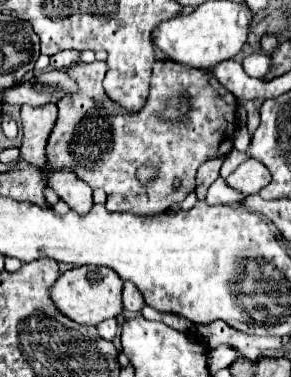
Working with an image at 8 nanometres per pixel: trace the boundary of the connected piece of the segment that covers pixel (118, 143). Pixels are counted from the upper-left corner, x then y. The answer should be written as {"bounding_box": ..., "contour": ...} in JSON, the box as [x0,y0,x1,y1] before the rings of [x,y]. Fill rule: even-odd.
{"bounding_box":[47,61,237,216],"contour":[[[155,61],[151,76],[151,92],[147,106],[139,114],[129,114],[123,112],[123,108],[117,108],[115,102],[107,100],[105,90],[101,86],[105,74],[107,74],[107,64],[105,62],[77,62],[73,68],[67,70],[71,78],[77,82],[79,92],[73,96],[67,96],[59,100],[59,118],[57,124],[49,136],[47,144],[47,160],[49,166],[53,168],[69,168],[73,170],[81,180],[85,180],[91,188],[103,188],[107,192],[107,210],[109,212],[129,212],[129,214],[139,214],[139,216],[153,216],[165,212],[171,204],[183,202],[189,192],[195,190],[195,174],[197,168],[213,158],[221,158],[231,152],[233,148],[233,134],[237,128],[237,98],[223,86],[211,72],[187,68],[177,62]],[[189,100],[189,112],[181,114],[179,112],[179,102]],[[165,102],[171,102],[169,112],[163,112]],[[143,164],[153,164],[159,168],[159,176],[151,186],[141,186],[139,180],[135,178],[135,172]],[[173,180],[181,180],[181,188],[173,188]]]}

